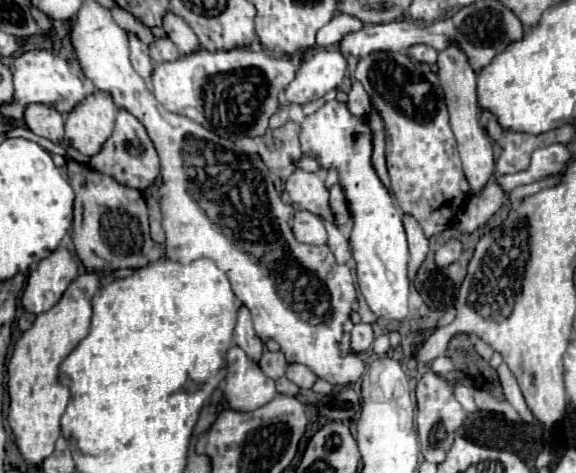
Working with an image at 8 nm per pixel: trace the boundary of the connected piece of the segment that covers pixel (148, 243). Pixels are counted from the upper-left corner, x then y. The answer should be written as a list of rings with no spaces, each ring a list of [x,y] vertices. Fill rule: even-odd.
[[[67,163],[69,181],[75,189],[72,239],[75,253],[89,272],[139,269],[159,261],[165,253],[149,235],[147,203],[139,189],[121,185],[105,173],[97,173],[85,163]]]

